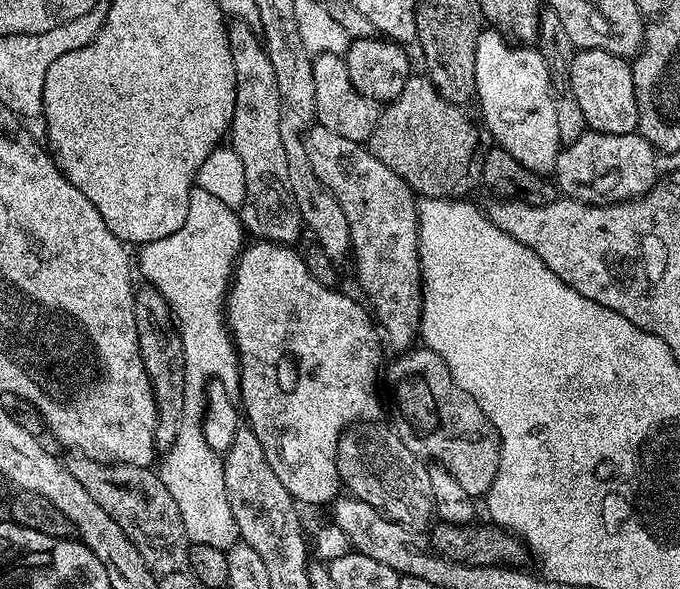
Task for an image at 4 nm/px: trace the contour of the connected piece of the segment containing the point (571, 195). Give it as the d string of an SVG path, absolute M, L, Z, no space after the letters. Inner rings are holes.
M586 130L582 138L573 144L561 147L556 159L554 183L561 193L569 200L578 200L582 204L623 204L625 200L634 200L637 196L645 196L656 185L657 151L639 131L626 134L606 134Z

